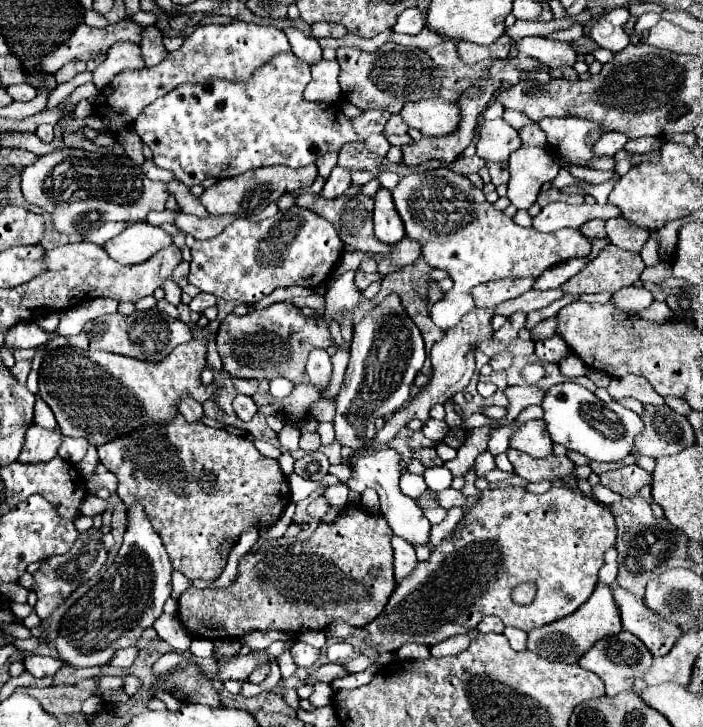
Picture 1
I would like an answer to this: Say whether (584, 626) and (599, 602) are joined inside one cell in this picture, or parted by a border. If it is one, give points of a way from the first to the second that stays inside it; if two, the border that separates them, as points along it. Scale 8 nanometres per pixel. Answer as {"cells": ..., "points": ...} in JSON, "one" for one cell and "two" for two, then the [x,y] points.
{"cells":"one","points":[[595,616]]}

